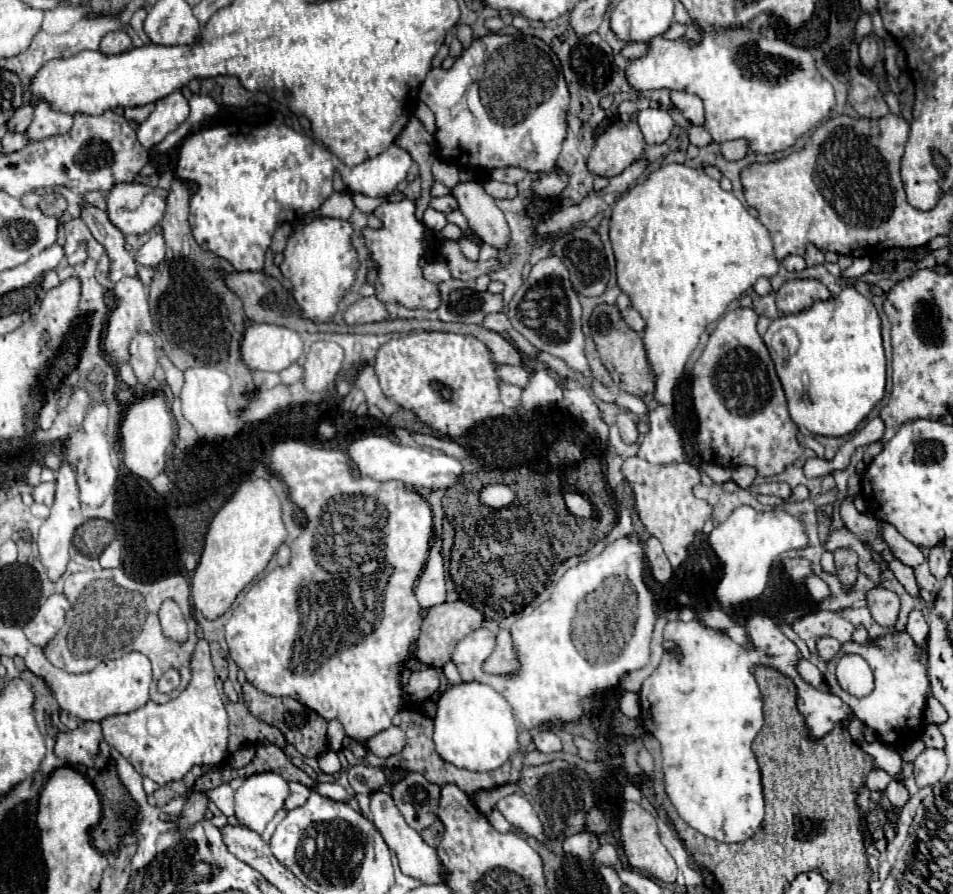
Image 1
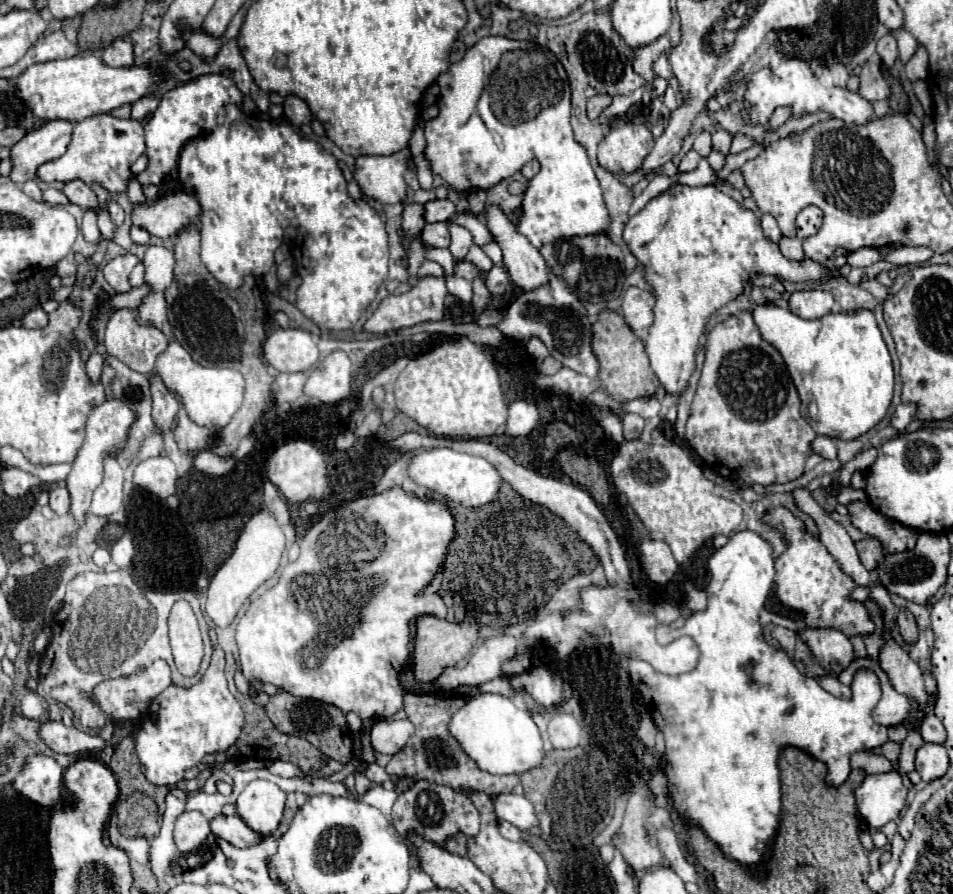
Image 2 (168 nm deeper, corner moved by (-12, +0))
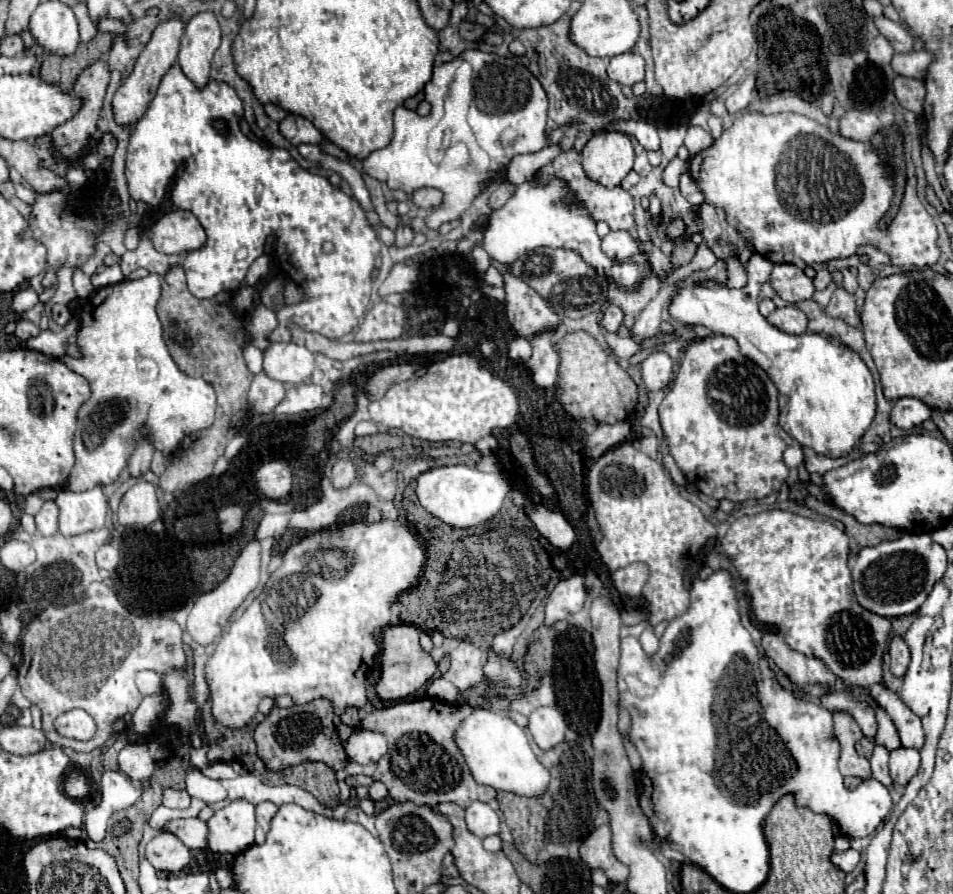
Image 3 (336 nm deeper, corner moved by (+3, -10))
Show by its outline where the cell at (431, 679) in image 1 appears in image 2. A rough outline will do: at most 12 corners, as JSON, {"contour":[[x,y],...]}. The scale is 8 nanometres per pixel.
{"contour":[[498,634],[482,642],[466,666],[444,668],[432,680],[438,696],[460,684],[478,686],[500,676],[518,640]]}

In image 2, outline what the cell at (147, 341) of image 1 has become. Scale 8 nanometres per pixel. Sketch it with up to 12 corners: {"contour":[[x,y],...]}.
{"contour":[[150,374],[152,418],[168,430],[178,414],[170,396],[158,374]]}

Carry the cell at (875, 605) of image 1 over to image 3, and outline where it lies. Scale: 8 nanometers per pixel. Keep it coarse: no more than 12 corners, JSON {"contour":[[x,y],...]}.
{"contour":[[893,638],[889,646],[889,670],[903,678],[909,666],[909,648],[903,638]]}

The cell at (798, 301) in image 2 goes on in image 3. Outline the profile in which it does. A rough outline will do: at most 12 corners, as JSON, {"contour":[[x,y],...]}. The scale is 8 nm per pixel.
{"contour":[[777,308],[767,318],[787,334],[803,334],[807,316],[795,308]]}

